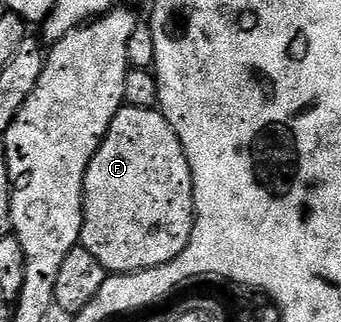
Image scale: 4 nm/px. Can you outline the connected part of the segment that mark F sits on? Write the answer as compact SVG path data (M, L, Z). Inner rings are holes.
M127 105L121 107L120 112L114 117L114 121L110 121L110 129L106 133L98 153L94 153L94 157L86 169L86 177L84 178L84 224L82 225L79 246L90 249L90 253L94 253L94 257L98 257L98 261L104 266L105 272L108 273L127 273L150 269L174 261L174 257L178 257L178 253L182 253L186 249L186 245L190 241L190 233L194 229L195 220L192 170L188 164L186 153L182 149L182 141L174 133L174 129L166 121L164 114L158 109L138 109Z

